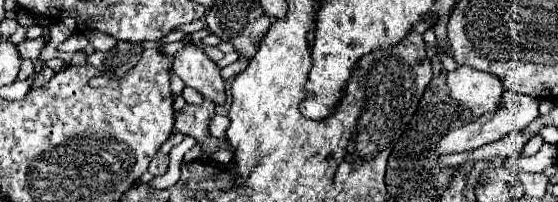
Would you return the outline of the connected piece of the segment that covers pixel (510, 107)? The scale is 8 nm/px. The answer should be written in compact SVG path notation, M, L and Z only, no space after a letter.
M506 91L502 95L502 101L500 101L498 109L494 109L492 113L482 115L478 121L472 121L472 123L460 127L460 129L454 129L454 131L446 133L442 137L442 141L438 143L438 149L436 149L438 157L440 155L446 155L446 153L474 151L474 149L478 149L478 147L482 147L486 143L492 143L492 141L496 141L496 139L500 139L500 137L504 137L504 135L508 135L512 131L524 129L526 125L530 125L538 117L538 103L540 103L540 99L536 99L536 97L528 97L528 95Z

